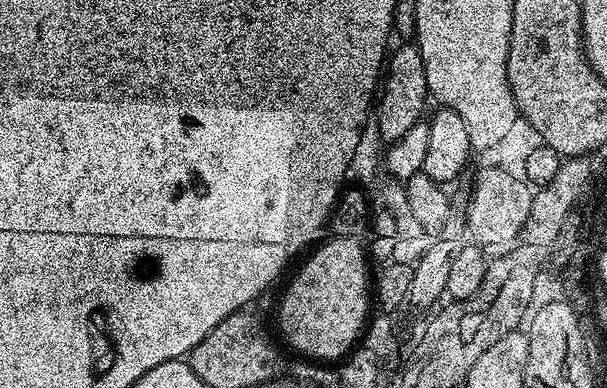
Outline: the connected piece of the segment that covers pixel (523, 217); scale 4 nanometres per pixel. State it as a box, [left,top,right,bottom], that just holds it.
[465,167,531,256]

